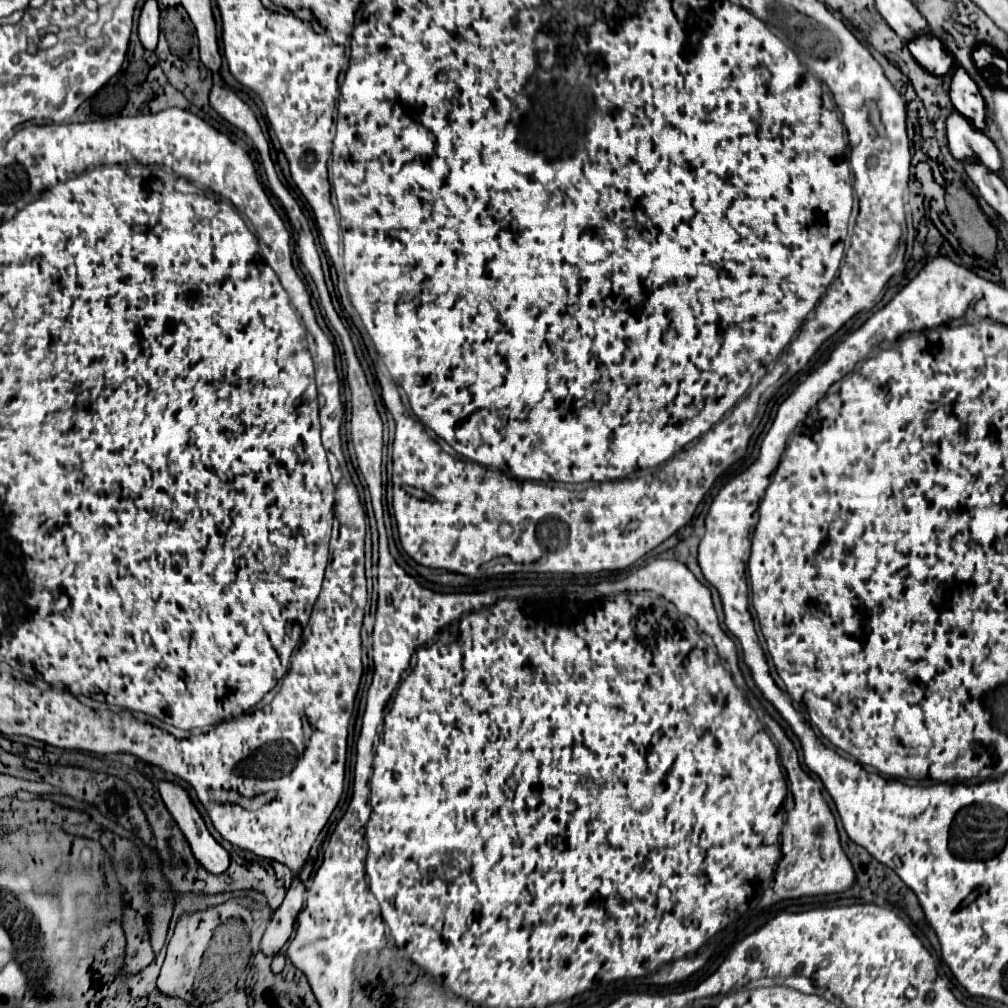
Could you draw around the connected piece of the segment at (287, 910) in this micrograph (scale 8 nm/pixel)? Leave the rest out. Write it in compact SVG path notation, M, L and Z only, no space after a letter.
M295 879L295 885L289 887L281 907L271 917L271 923L265 929L265 935L261 939L261 951L265 955L269 955L269 957L277 955L279 949L287 943L287 939L293 933L293 927L295 927L303 901L305 901L305 887L299 879Z

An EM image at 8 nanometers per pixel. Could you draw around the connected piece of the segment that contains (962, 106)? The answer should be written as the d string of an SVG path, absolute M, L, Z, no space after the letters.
M957 67L951 77L951 101L975 129L985 129L985 101L975 81L961 67Z

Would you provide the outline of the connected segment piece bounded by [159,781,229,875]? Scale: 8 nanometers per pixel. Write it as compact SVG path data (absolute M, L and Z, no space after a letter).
M161 781L159 793L167 811L171 811L171 817L175 819L177 827L183 831L183 837L187 839L193 851L193 857L199 859L199 865L207 867L207 871L211 871L213 875L225 873L229 867L229 855L207 831L207 825L191 803L187 791L179 785Z

